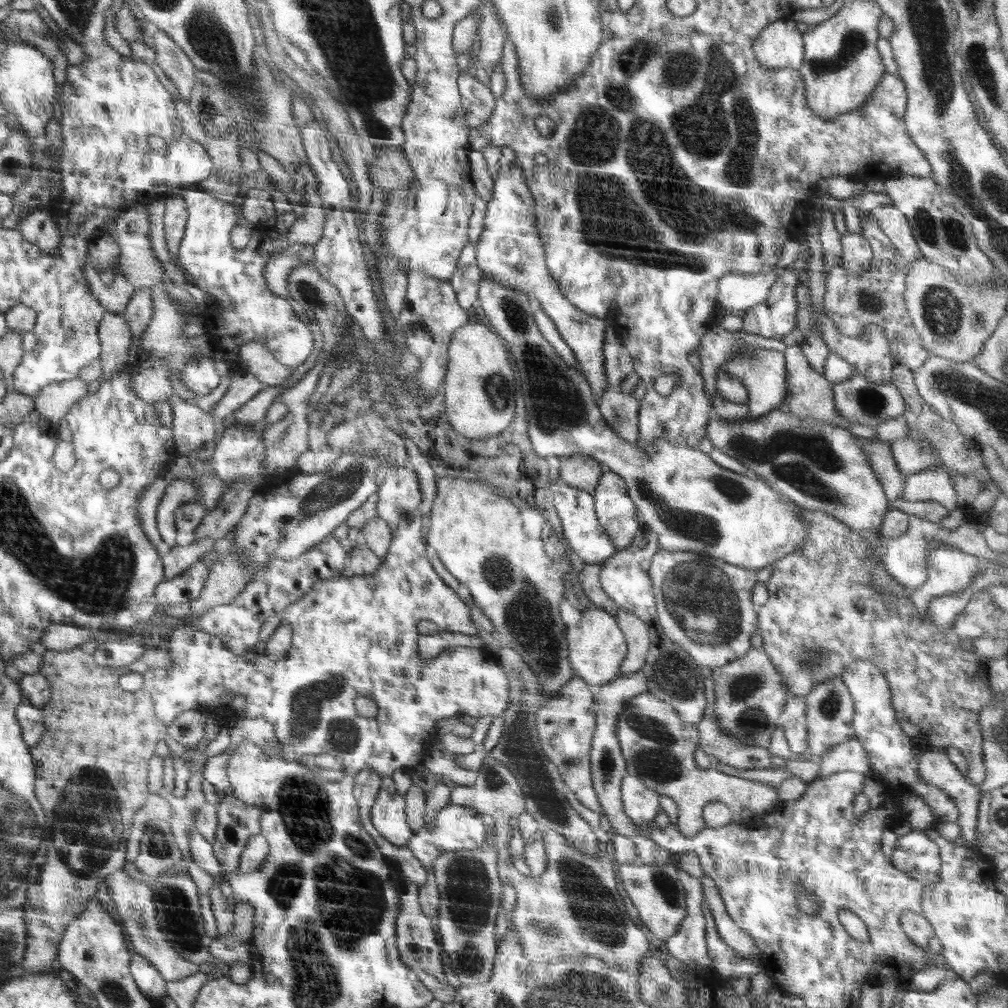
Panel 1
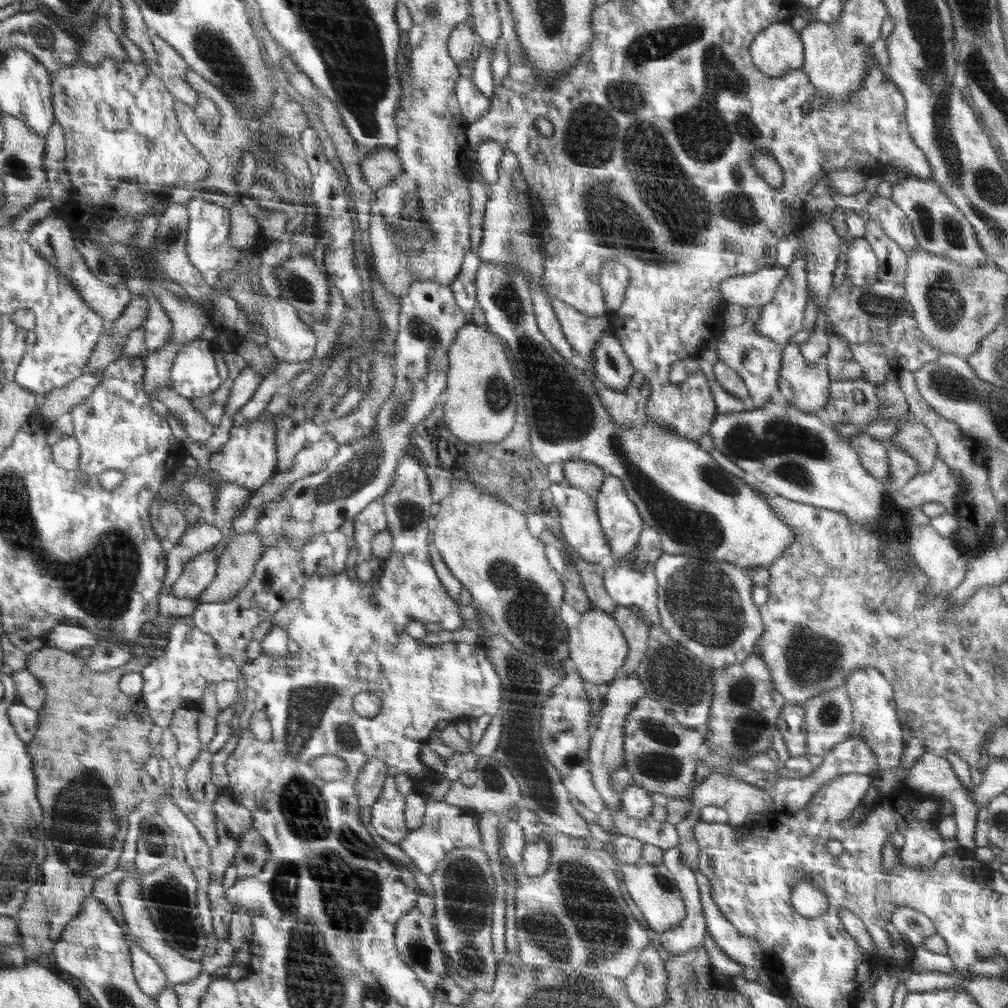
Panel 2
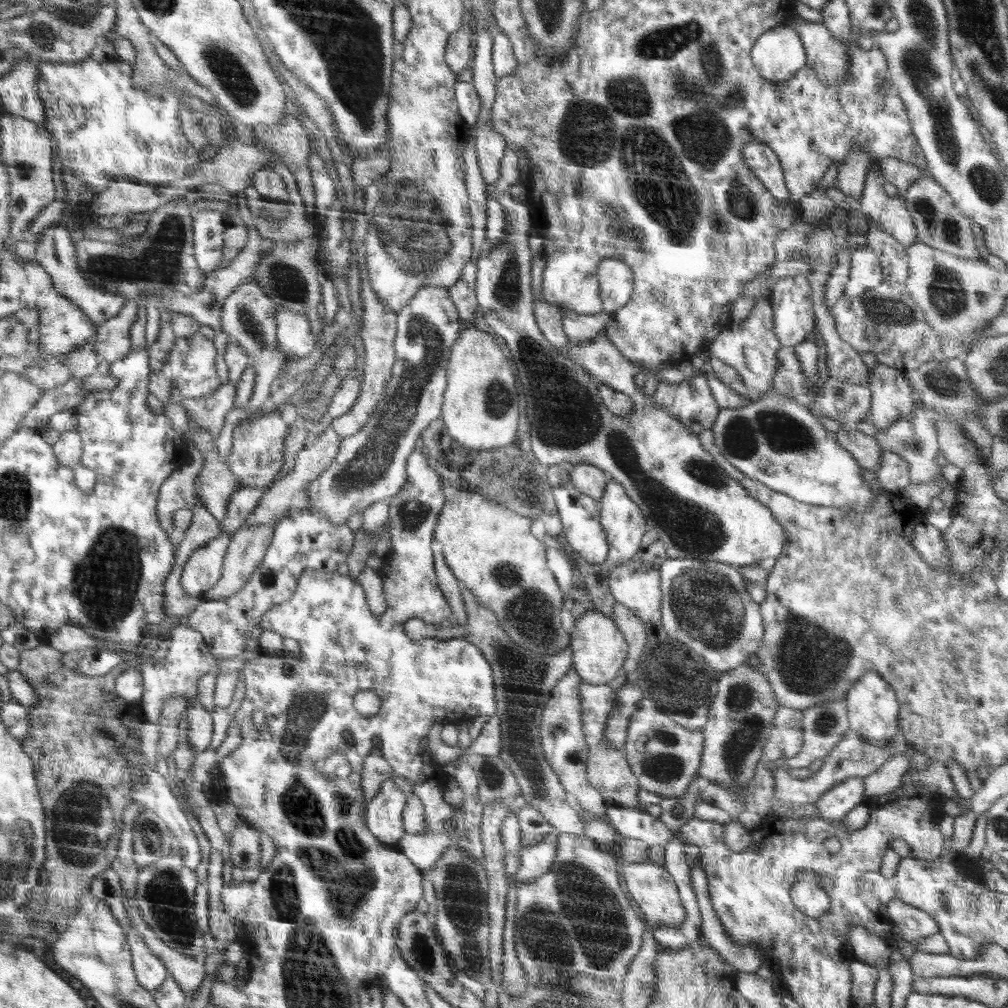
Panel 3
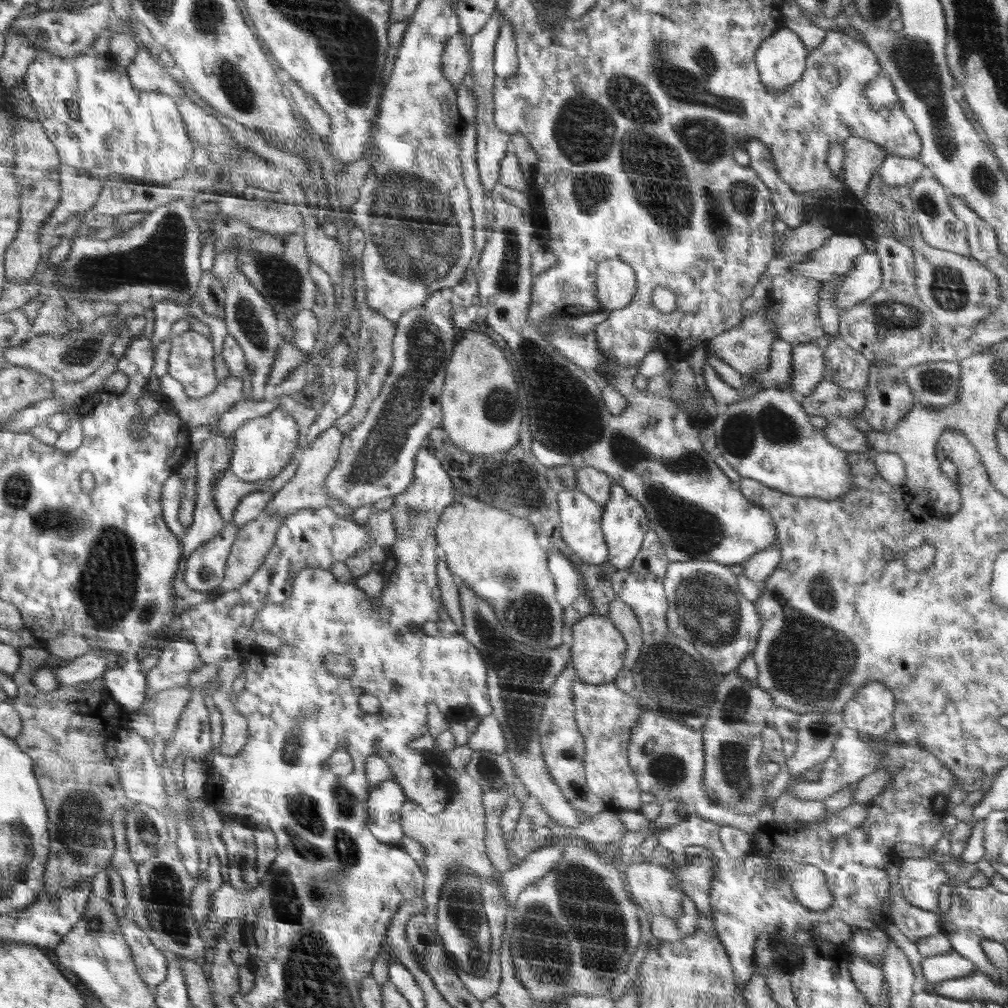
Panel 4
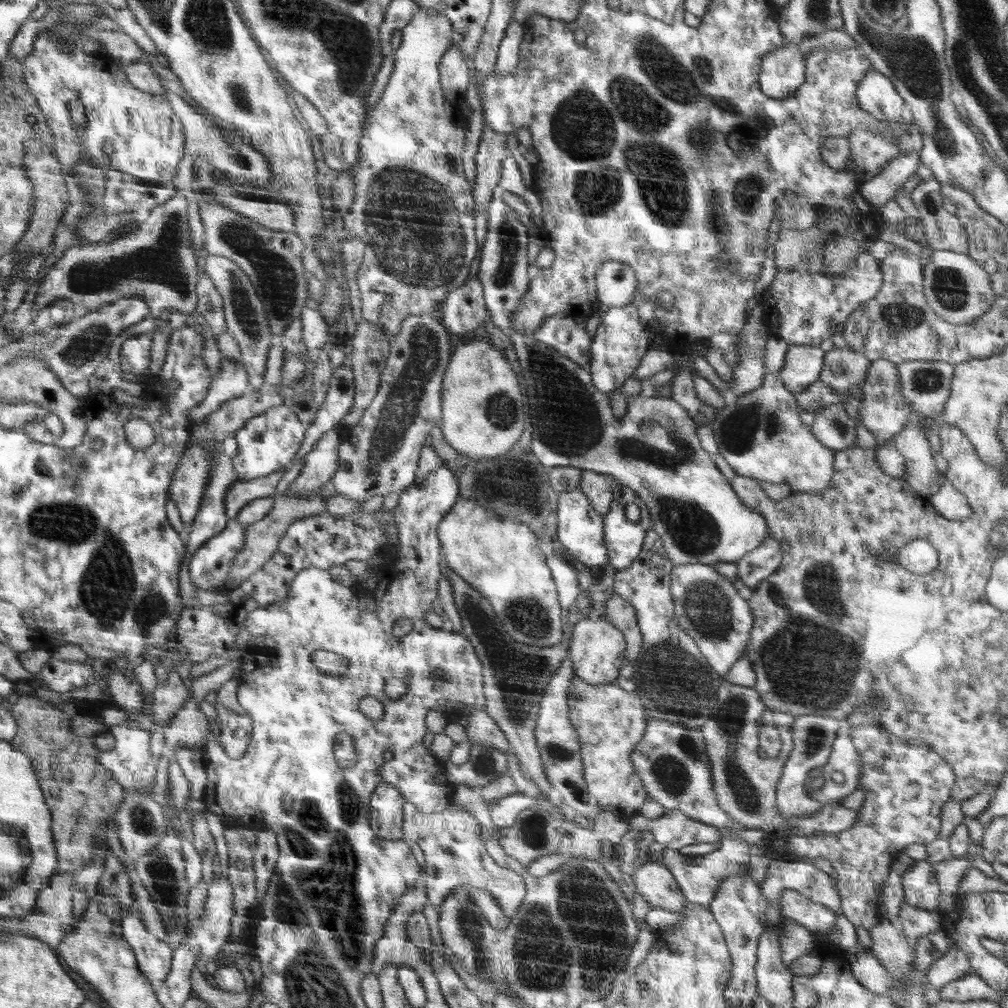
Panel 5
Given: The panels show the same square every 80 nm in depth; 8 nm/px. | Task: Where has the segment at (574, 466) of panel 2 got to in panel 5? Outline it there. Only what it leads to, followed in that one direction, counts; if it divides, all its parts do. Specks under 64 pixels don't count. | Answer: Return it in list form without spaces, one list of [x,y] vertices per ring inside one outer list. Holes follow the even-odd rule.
[[[581,469],[582,476],[579,484],[580,490],[590,499],[592,508],[598,514],[608,514],[612,500],[614,500],[612,483],[613,477],[609,474],[596,473]]]

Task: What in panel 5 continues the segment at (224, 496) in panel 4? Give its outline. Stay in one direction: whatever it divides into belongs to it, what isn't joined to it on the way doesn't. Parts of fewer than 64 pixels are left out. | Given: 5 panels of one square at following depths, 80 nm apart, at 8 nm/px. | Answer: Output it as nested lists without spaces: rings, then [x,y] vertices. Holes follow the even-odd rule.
[[[297,457],[294,458],[290,465],[282,467],[276,472],[271,472],[269,475],[262,475],[254,480],[233,482],[230,488],[227,488],[224,497],[228,520],[234,519],[238,515],[238,512],[251,500],[272,496],[285,470],[289,469],[296,461],[299,461]]]

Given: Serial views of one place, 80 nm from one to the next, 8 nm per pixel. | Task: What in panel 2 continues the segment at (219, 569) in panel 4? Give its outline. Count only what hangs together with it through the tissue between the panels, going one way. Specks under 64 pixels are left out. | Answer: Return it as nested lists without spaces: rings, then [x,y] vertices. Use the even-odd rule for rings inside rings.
[[[211,550],[201,552],[186,563],[182,574],[171,586],[171,594],[176,598],[196,599],[214,580],[217,561]]]

